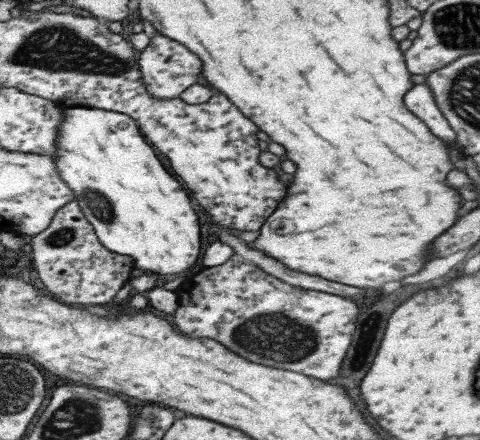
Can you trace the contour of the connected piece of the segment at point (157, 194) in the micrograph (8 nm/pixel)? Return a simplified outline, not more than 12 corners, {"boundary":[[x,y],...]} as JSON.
{"boundary":[[63,108],[58,161],[99,240],[187,275],[201,222],[127,113]]}

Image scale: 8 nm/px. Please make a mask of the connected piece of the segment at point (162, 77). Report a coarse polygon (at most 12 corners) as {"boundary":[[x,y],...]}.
{"boundary":[[155,32],[140,54],[143,82],[159,100],[199,82],[203,62]]}

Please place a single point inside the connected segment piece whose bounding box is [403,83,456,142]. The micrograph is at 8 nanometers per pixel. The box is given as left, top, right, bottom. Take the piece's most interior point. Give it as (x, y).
(419, 100)

